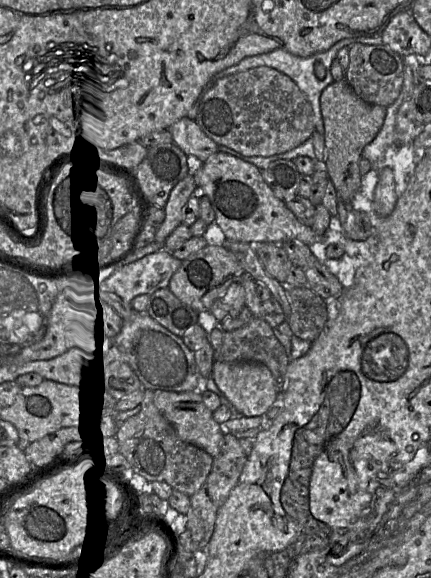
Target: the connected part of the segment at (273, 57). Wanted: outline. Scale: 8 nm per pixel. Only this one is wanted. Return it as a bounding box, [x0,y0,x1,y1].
[214,36,383,134]

